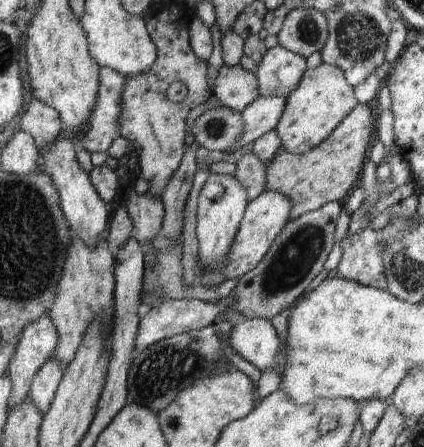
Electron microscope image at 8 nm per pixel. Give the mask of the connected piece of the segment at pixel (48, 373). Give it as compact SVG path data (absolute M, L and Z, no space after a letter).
M54 356L48 357L47 361L33 376L29 395L36 408L42 414L47 411L49 404L54 400L54 395L64 374L65 366L66 364L60 362Z

